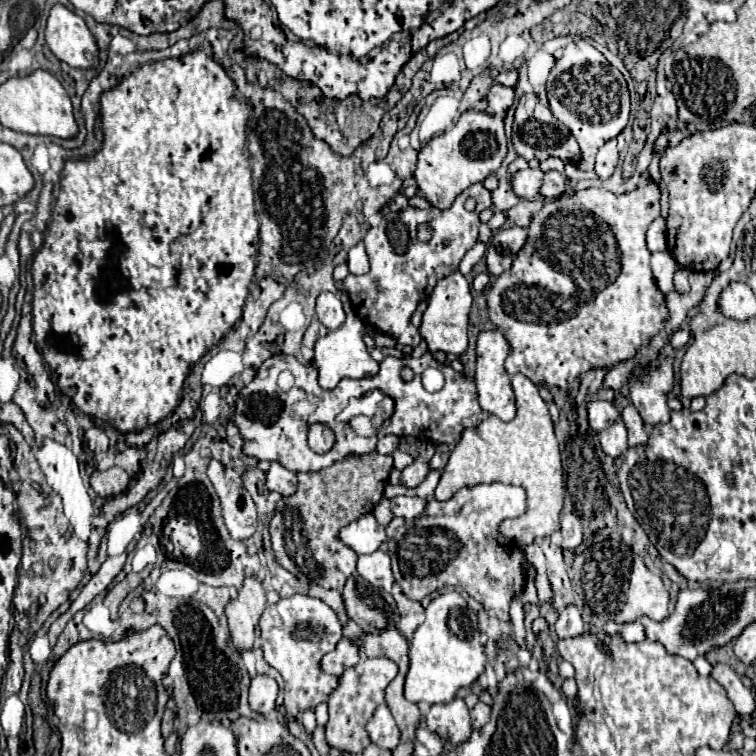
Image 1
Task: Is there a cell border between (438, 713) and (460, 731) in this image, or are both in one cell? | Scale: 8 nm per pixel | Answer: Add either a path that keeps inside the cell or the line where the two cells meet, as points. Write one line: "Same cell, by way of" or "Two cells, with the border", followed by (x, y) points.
Same cell, by way of (458, 720)

